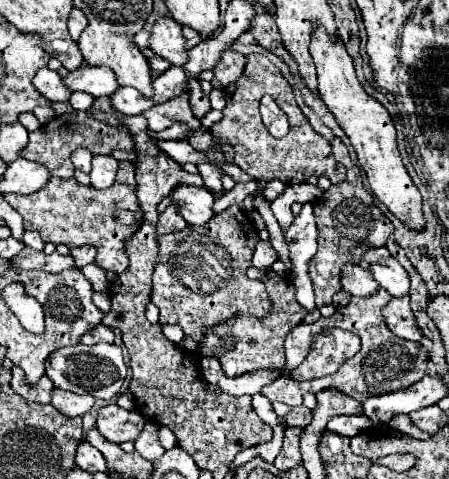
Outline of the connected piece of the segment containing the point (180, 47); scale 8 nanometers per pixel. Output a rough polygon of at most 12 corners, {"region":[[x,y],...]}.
{"region":[[159,17],[149,49],[175,67],[187,63],[181,25]]}

